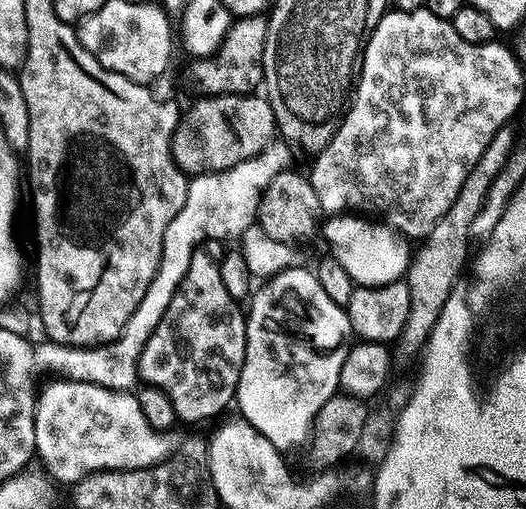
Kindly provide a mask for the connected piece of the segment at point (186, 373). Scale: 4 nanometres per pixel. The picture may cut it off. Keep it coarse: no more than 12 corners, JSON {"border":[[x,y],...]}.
{"border":[[224,247],[192,253],[138,358],[202,423],[235,402],[246,316]]}

